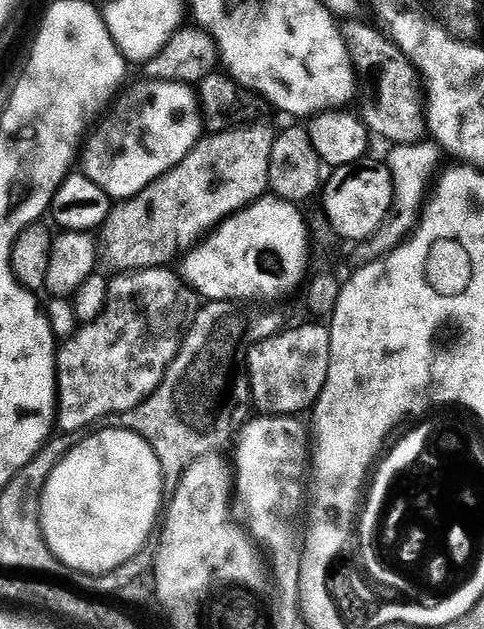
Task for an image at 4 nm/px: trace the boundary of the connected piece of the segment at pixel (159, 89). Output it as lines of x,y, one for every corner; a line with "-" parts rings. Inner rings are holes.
165,79
143,82
134,84
132,88
129,86
115,100
114,106
95,124
82,147
82,173
113,201
127,201
141,195
154,180
161,179
167,171
177,167
200,144
206,131
200,100
189,84
168,83

